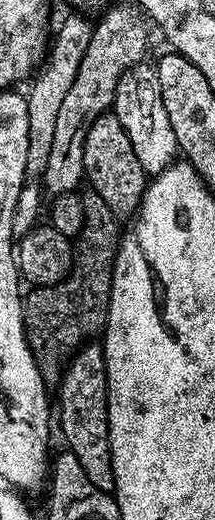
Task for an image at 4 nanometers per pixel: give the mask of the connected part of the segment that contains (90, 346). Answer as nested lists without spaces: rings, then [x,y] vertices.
[[[88,341],[70,356],[69,362],[62,368],[58,380],[59,403],[57,399],[57,427],[63,430],[66,446],[81,461],[81,469],[85,469],[85,477],[97,485],[97,489],[111,493],[115,490],[115,474],[113,473],[113,457],[111,456],[111,430],[107,416],[107,366],[103,356],[103,348],[98,342]]]

